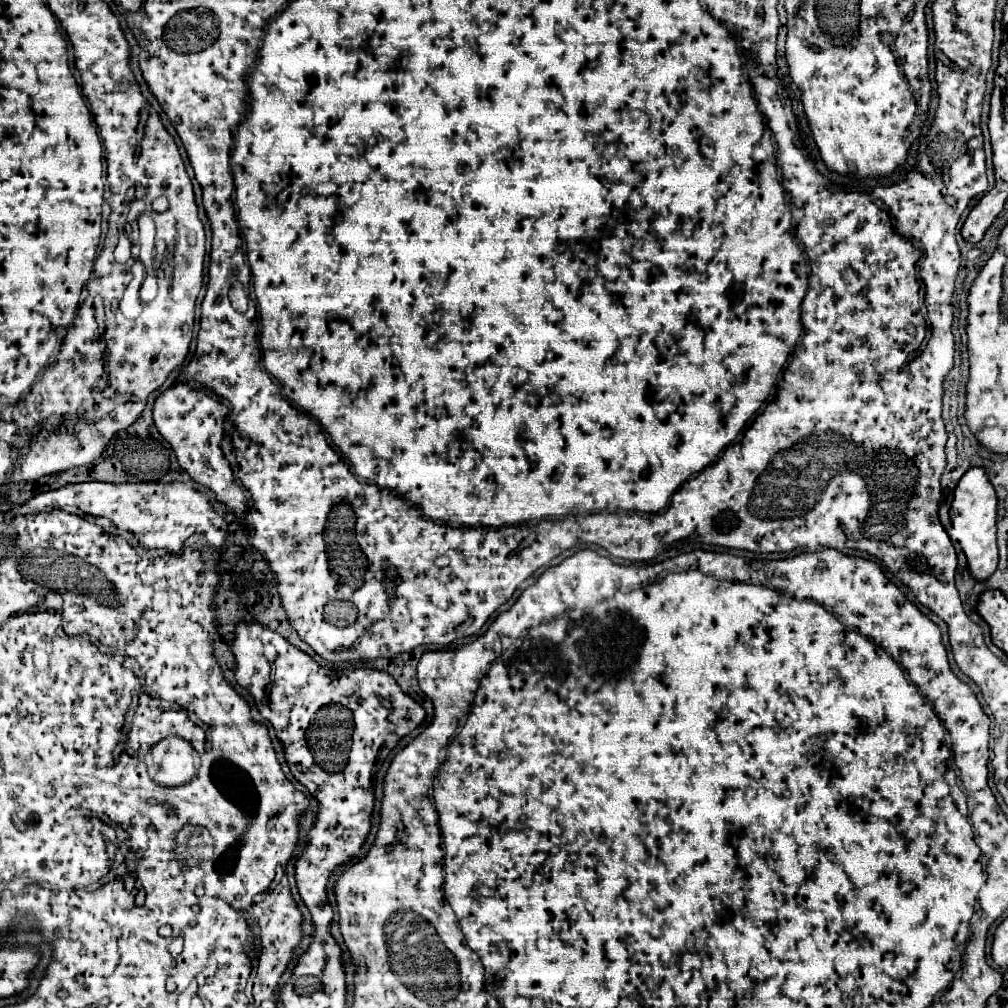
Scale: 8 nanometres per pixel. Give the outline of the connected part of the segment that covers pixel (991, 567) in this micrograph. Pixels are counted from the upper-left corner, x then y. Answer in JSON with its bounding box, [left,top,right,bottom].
[951,466,997,580]

